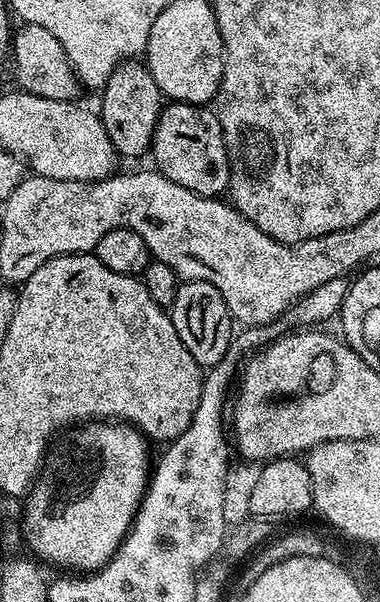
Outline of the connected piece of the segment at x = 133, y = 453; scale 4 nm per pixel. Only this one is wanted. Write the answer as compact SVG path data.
M87 422L76 432L79 432L76 436L68 438L63 452L50 457L51 473L48 476L47 473L40 475L27 493L27 509L23 512L23 536L40 561L63 568L59 570L78 570L86 574L104 568L131 529L149 483L149 444L139 429L132 428L126 422Z

